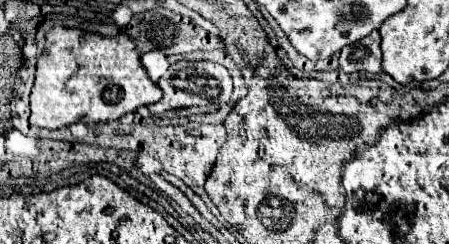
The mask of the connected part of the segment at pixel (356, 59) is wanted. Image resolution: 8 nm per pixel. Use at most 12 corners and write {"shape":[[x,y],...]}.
{"shape":[[371,32],[339,54],[345,74],[381,72],[381,36]]}

